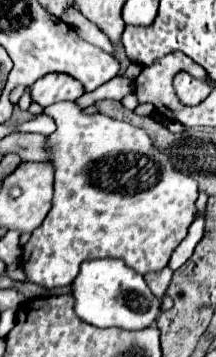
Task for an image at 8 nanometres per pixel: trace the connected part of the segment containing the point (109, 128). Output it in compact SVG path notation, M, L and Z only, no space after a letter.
M57 102L44 109L44 112L48 116L52 117L56 124L56 132L52 132L48 138L46 138L46 146L48 146L48 164L54 166L54 198L52 198L52 208L48 212L48 216L44 218L44 222L32 232L28 244L24 246L24 252L22 252L22 260L20 260L20 266L24 268L26 272L26 278L38 286L44 286L44 288L58 288L58 286L68 286L74 282L74 278L78 276L78 268L84 260L92 260L92 258L120 258L124 260L130 268L134 268L138 274L150 274L150 272L160 272L162 268L166 268L168 260L170 260L170 254L176 250L176 246L184 240L190 224L194 222L194 214L196 214L196 198L198 198L198 186L196 186L196 180L190 178L188 174L182 174L178 172L168 156L164 156L160 150L156 150L152 146L152 140L150 136L142 130L142 128L136 128L128 122L118 122L118 120L112 120L104 114L82 114L82 110L76 106L76 116L72 114L72 102Z

